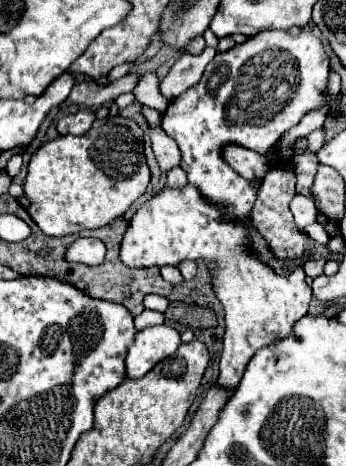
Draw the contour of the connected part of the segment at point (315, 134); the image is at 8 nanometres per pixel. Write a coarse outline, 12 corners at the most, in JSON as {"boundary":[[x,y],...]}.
{"boundary":[[324,127],[307,136],[307,150],[316,153],[323,146]]}

